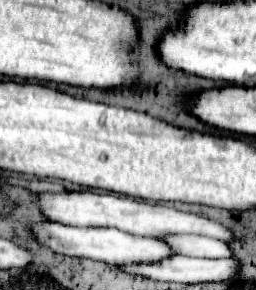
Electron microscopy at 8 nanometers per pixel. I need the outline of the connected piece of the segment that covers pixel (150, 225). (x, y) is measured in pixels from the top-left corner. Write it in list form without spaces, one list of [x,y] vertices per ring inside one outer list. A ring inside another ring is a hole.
[[[66,190],[66,192],[40,192],[36,196],[36,208],[54,222],[66,222],[72,226],[110,226],[136,236],[158,236],[158,234],[202,234],[218,240],[232,240],[232,232],[208,218],[178,212],[164,204],[150,204],[130,196],[96,194],[90,190]]]

